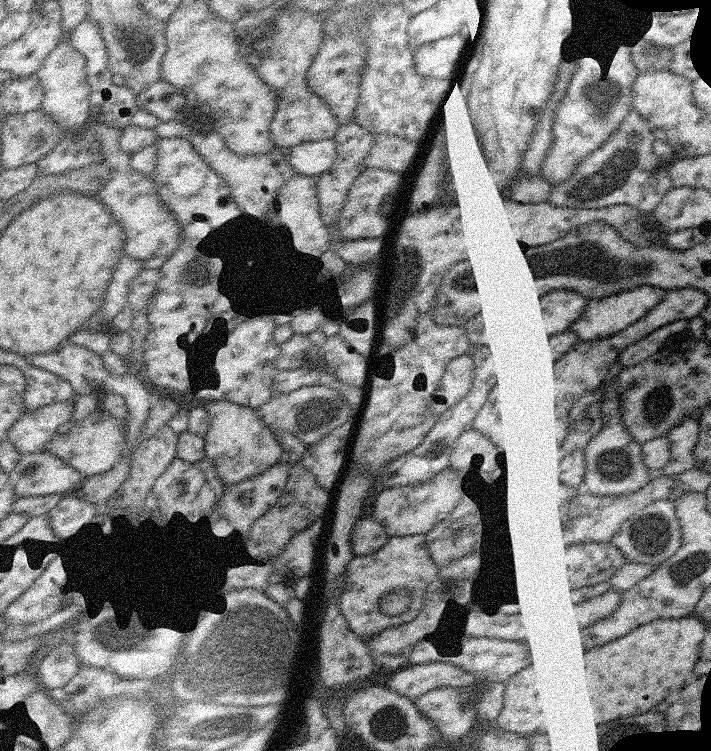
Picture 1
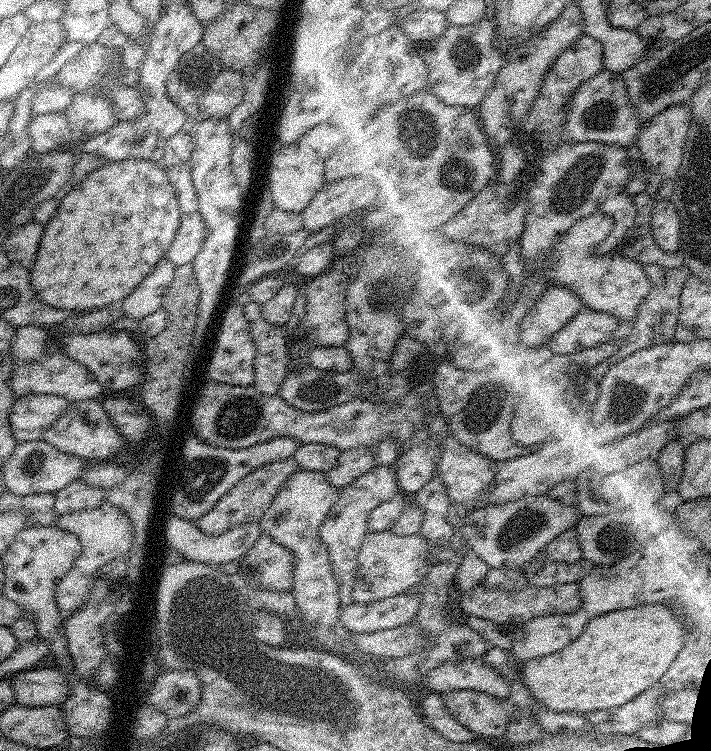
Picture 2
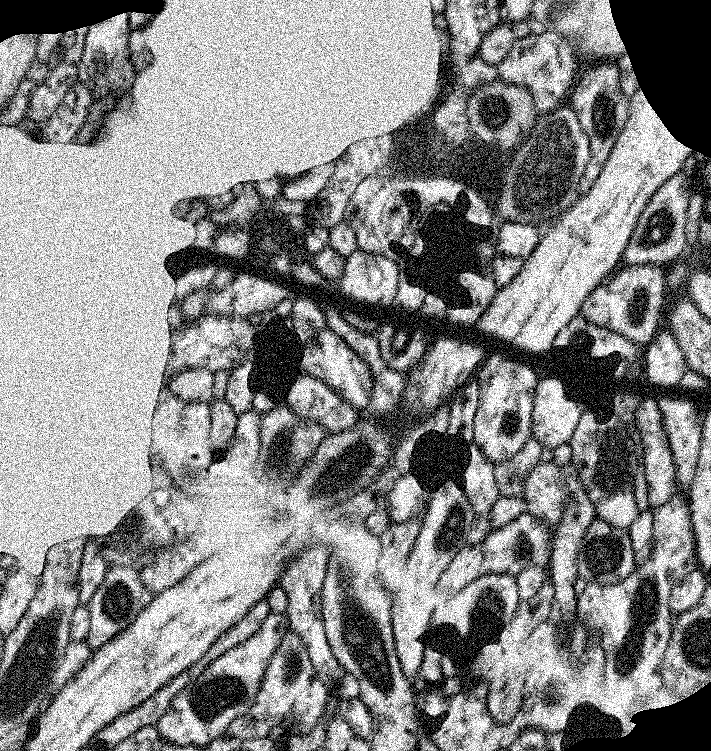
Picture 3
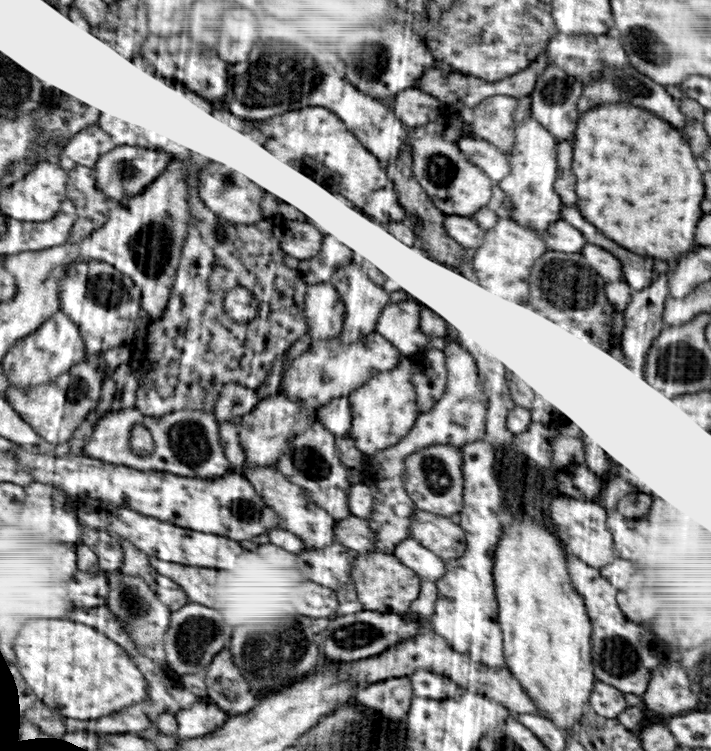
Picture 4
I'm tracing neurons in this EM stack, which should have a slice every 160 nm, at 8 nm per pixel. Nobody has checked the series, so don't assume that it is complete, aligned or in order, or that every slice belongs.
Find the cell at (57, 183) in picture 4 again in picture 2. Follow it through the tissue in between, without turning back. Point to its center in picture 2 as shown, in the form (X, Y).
(661, 144)

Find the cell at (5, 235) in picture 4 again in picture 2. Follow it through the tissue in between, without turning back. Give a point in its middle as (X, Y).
(665, 220)

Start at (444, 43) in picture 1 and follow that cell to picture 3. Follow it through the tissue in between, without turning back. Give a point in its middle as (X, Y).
(92, 570)

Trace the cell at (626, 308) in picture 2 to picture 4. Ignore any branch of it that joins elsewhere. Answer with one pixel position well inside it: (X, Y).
(55, 347)

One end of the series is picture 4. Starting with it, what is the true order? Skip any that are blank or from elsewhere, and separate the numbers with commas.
4, 2, 1, 3

